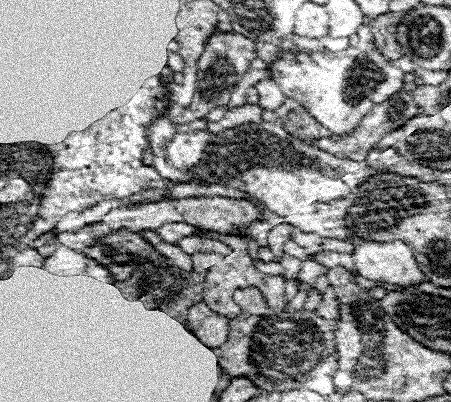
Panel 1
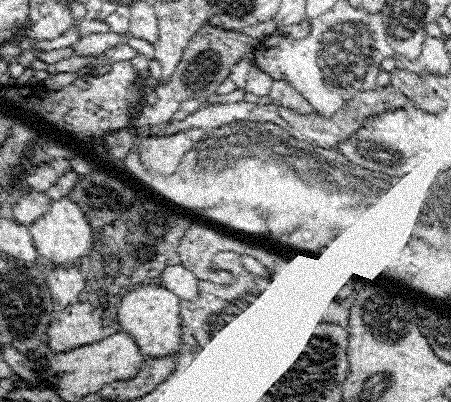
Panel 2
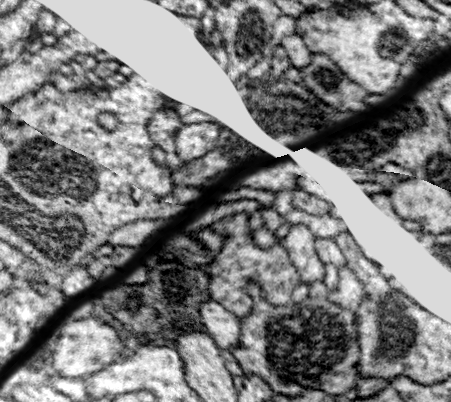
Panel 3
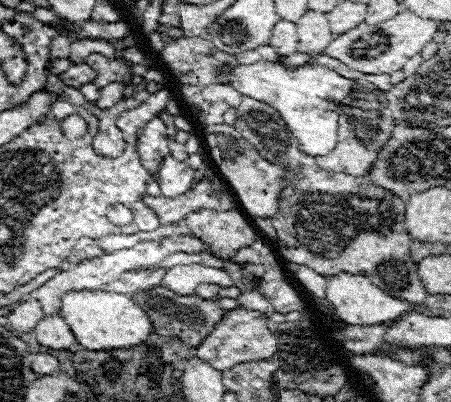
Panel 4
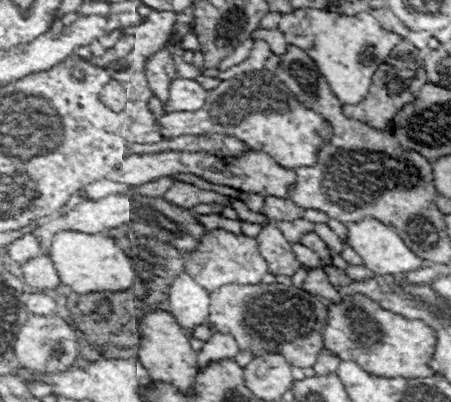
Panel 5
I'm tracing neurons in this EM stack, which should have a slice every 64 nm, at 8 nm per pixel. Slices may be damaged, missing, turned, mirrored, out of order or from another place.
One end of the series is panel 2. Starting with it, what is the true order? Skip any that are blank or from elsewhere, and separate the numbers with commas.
2, 1, 3, 5, 4

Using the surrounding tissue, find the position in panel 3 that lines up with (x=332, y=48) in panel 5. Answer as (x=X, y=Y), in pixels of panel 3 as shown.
(x=351, y=45)

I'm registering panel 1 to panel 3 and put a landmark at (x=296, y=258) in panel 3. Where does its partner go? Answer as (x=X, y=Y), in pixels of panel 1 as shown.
(x=288, y=282)

